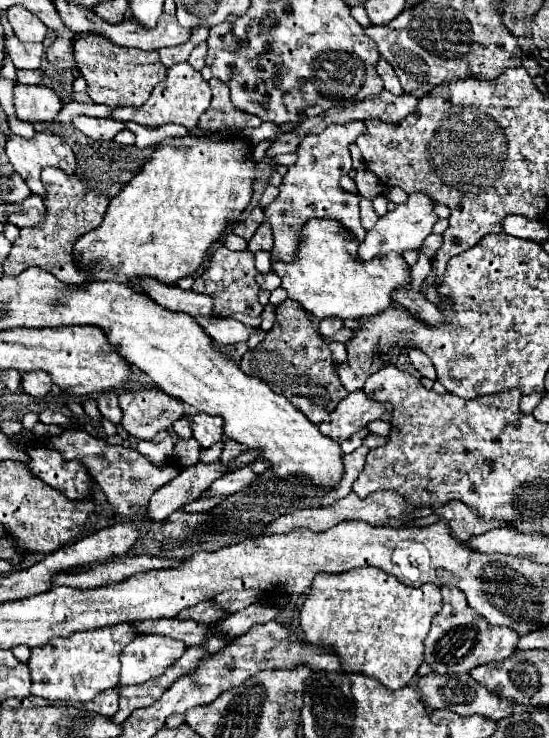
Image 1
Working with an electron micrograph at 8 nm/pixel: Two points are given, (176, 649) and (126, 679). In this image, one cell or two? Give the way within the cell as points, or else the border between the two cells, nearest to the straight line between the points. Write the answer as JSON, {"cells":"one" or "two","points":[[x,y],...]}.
{"cells":"one","points":[[150,662]]}

